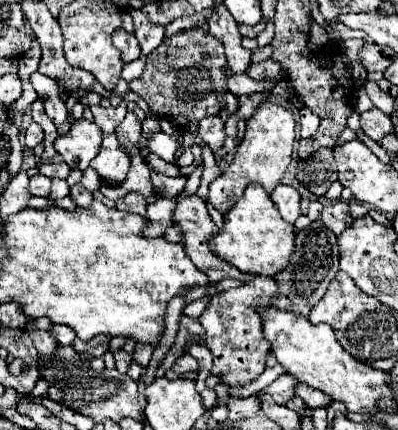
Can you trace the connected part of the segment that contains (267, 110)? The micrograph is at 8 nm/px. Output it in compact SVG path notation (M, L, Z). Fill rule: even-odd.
M261 102L259 108L255 110L255 114L247 120L245 136L243 136L241 144L237 146L233 162L219 178L215 178L209 184L209 202L221 214L225 214L243 196L243 190L253 182L267 184L267 192L271 194L275 190L275 186L281 182L281 178L291 162L293 140L295 140L295 120L293 120L291 110L271 104L271 102Z

